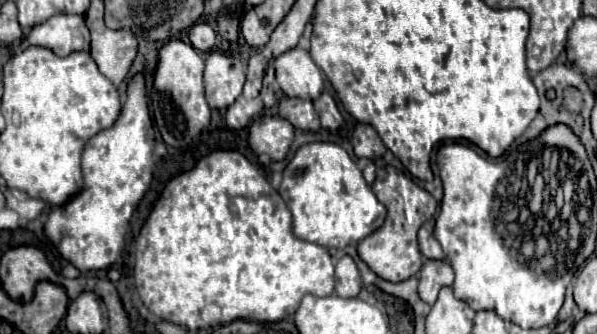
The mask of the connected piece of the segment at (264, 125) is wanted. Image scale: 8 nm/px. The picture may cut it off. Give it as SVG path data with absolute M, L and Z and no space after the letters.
M258 117L250 127L250 149L256 155L266 153L272 161L282 161L288 155L294 139L294 127L282 117Z

